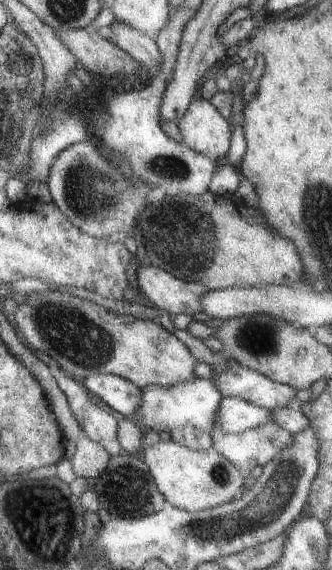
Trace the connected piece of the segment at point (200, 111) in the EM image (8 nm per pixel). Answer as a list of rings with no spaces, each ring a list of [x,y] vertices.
[[[196,100],[178,122],[184,144],[214,160],[226,158],[232,140],[232,128],[222,112],[210,100]]]

